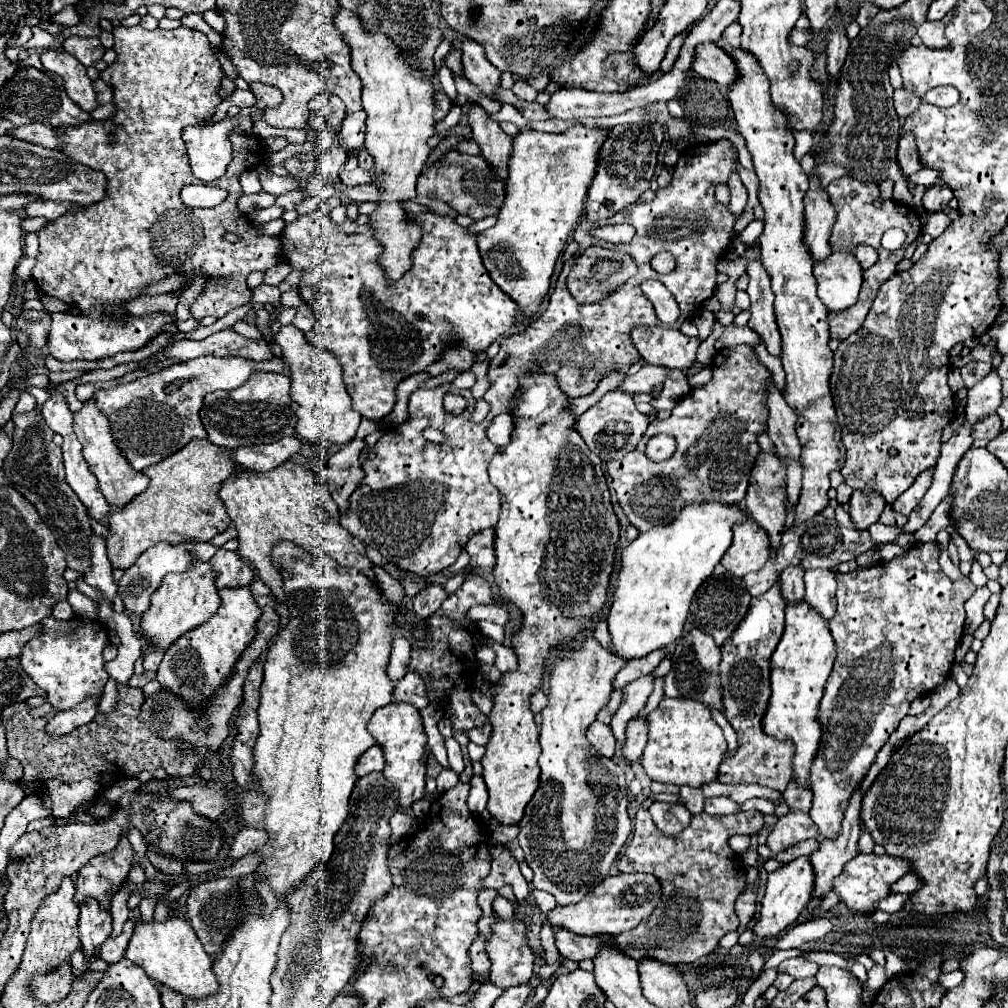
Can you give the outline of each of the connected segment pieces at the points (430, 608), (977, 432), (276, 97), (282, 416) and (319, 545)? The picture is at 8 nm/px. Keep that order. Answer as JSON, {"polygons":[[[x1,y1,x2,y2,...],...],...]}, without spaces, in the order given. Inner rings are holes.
{"polygons":[[[443,584,427,586,415,594,415,598,412,600,413,610,421,620,425,620,441,608,441,602,445,598,447,598,447,592,445,592]],[[993,412,993,414,989,414,989,418,983,418,981,422,977,422,977,426,973,426,971,436,975,440,979,440,979,438,993,440,993,438,997,438,999,432,1001,432,1001,418]],[[251,84,251,92,257,98,257,108,277,108,283,102,283,94,269,84]],[[257,372,243,386,233,392,213,392,205,396,201,408,201,420,207,430,207,438,225,448,253,446,277,442,285,436,295,434,297,424,297,404,289,398,291,378,285,374]],[[291,460,271,472,241,470,223,484,219,496,225,502,233,526,239,530,239,554,259,570,259,578,271,588,277,602,285,602,285,590,281,572,273,566,271,552,281,540,301,546,313,558,329,556,343,568,357,568,379,586,365,544,339,524,339,506,333,502,329,490,315,480,311,470]]]}

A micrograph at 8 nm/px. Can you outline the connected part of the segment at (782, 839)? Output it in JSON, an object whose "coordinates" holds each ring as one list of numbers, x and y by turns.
{"coordinates":[[789,810,785,818,779,818,773,832,767,836,767,846,779,854,801,840,817,838,817,826,813,826,809,814,799,810]]}

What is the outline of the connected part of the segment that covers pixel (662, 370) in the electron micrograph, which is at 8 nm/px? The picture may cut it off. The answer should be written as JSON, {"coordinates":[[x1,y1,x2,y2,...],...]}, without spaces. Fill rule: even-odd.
{"coordinates":[[643,366,637,374,625,376,619,390,627,390,629,394,663,390,663,382,667,380,667,374,669,374,669,368,665,366]]}

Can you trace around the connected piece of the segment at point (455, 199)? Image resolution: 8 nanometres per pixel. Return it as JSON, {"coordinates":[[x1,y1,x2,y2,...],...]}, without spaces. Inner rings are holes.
{"coordinates":[[469,156,463,166,451,164,447,168,431,164,417,180,417,196,435,198,449,204,459,214,471,216,473,220,483,220,491,214,499,214,505,198,505,182,497,180,491,166,481,156]]}

